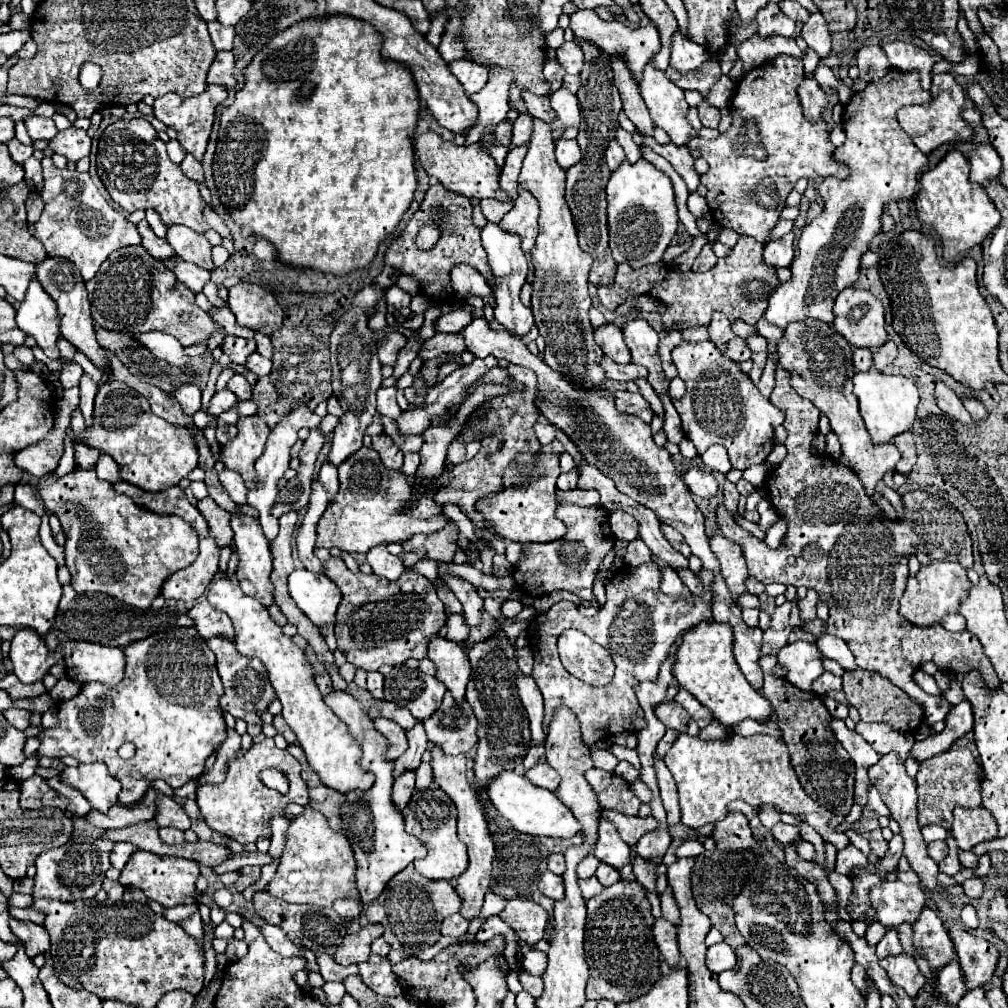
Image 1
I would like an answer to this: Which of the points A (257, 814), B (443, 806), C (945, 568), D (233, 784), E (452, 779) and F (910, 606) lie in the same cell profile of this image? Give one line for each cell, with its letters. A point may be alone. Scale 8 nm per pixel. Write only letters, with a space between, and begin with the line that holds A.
A D
B
C F
E

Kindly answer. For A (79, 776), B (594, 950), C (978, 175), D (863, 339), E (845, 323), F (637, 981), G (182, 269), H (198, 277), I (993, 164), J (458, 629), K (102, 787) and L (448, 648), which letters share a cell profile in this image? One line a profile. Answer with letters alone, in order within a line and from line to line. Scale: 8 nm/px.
A K
B F
C I
D E
G H
J
L

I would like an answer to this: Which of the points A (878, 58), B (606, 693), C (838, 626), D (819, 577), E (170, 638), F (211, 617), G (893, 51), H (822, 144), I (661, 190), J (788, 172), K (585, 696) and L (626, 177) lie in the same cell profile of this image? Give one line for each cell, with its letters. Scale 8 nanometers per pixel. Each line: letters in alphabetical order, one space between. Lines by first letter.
A
B K
C D
E
F
G
H J
I L

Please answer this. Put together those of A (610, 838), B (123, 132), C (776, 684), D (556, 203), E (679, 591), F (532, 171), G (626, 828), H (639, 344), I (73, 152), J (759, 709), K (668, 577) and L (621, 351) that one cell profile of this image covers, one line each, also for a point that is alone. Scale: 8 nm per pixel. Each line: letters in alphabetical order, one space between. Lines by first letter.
A
B
C
D F
E K
G
H
I
J
L

